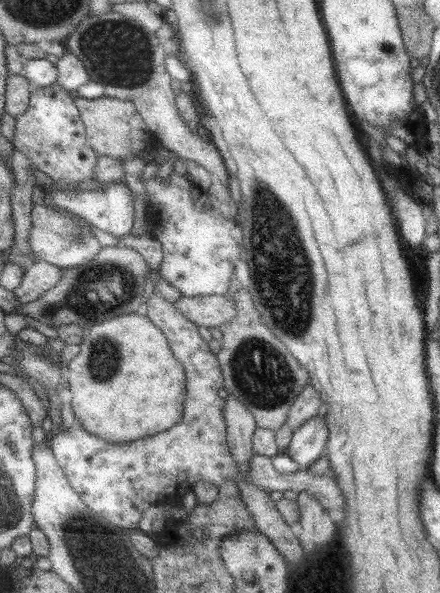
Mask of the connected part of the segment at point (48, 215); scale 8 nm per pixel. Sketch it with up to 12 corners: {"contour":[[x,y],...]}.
{"contour":[[31,208],[29,248],[61,269],[101,249],[86,221]]}

